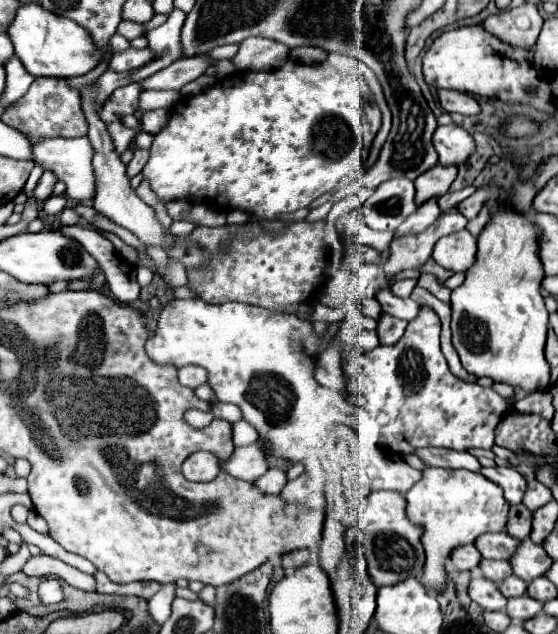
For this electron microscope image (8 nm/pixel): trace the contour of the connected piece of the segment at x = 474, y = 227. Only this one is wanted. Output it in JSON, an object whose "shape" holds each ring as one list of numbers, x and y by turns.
{"shape":[[483,206,483,210,481,210,481,214,477,216,477,218,473,218,469,224,467,224,467,230,477,238,479,234,481,234,481,230,487,226,487,222,491,220,491,212,489,212,489,208,487,206]]}

